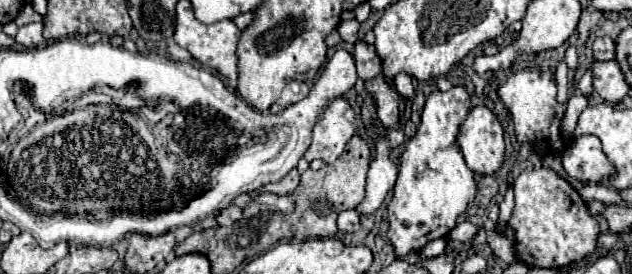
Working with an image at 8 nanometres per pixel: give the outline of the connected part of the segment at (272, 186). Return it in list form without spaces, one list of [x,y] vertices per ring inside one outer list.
[[[293,167],[281,181],[277,181],[277,183],[267,183],[267,185],[263,187],[263,191],[277,193],[277,195],[289,195],[289,193],[295,191],[297,185],[299,185],[299,173],[297,173],[297,169]]]

